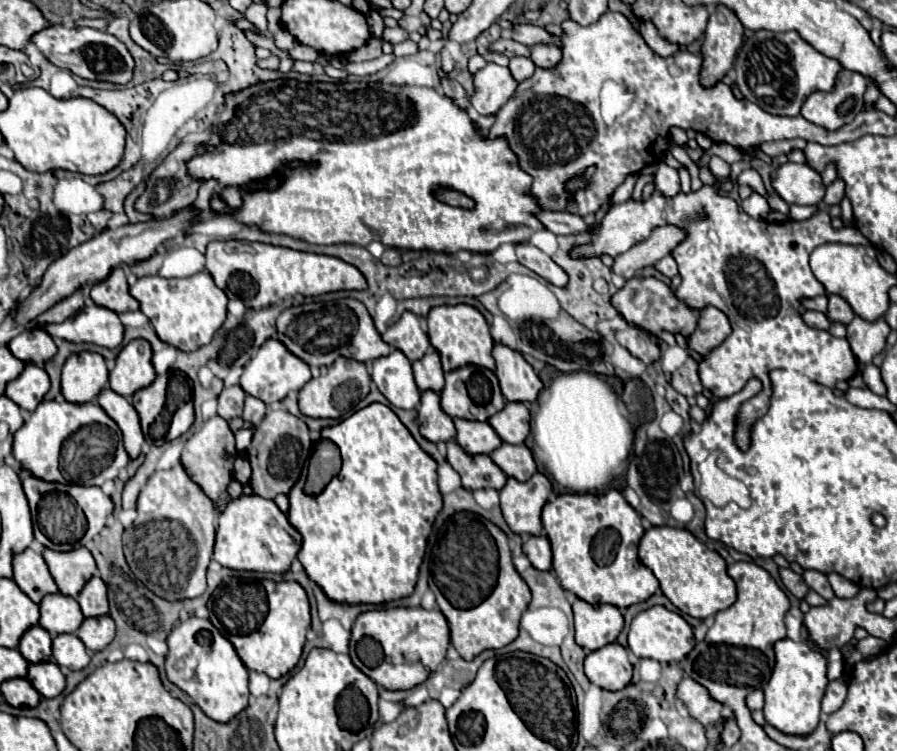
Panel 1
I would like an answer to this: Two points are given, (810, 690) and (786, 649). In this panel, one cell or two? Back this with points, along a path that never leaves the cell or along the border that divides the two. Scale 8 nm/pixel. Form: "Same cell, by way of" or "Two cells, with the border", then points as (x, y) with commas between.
Same cell, by way of (816, 675)

